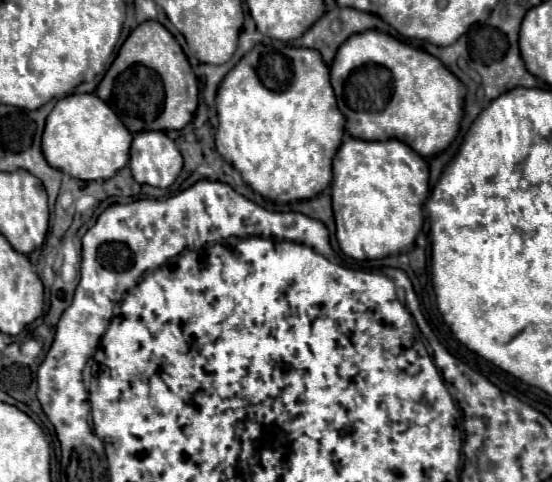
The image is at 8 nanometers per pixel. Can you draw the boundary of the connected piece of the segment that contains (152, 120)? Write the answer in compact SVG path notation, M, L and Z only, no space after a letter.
M157 21L141 23L127 37L95 93L117 113L131 133L183 129L193 119L199 104L197 78L183 49L171 31Z

